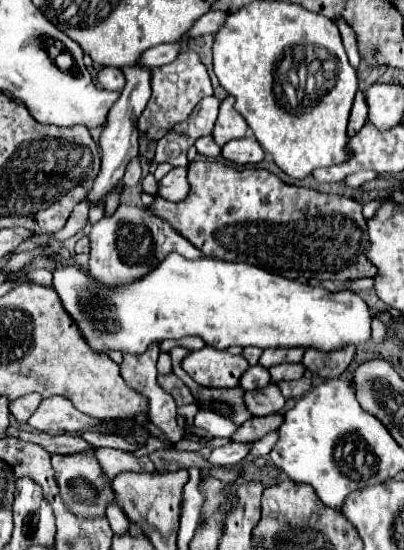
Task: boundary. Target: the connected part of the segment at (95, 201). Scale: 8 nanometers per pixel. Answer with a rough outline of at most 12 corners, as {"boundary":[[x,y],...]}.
{"boundary":[[122,67],[126,87],[102,129],[100,175],[86,195],[89,222],[138,155],[136,119],[150,69]]}

